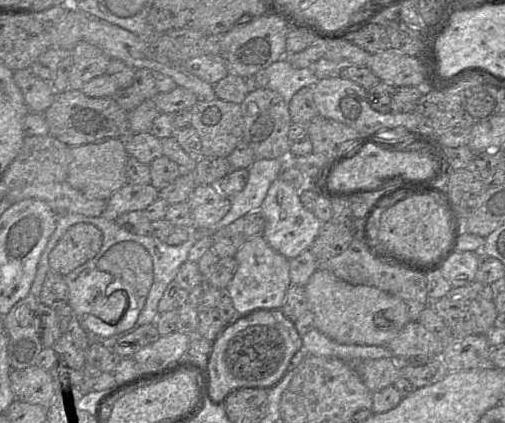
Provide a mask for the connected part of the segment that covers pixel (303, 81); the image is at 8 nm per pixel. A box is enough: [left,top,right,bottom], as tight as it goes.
[266,58,318,103]

